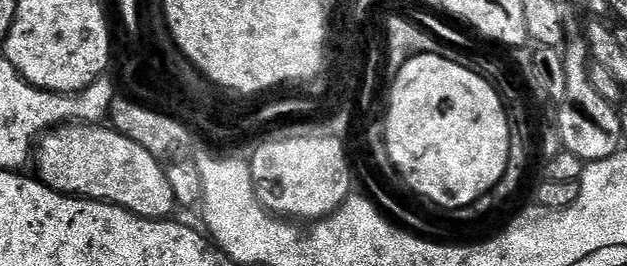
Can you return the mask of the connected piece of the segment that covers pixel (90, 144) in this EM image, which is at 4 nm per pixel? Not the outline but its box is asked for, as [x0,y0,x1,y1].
[33,122,177,220]

